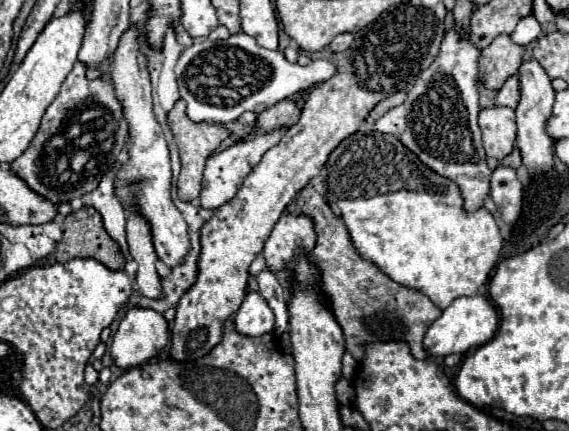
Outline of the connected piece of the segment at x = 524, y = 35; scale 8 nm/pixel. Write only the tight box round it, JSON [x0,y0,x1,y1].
[511,17,541,45]

